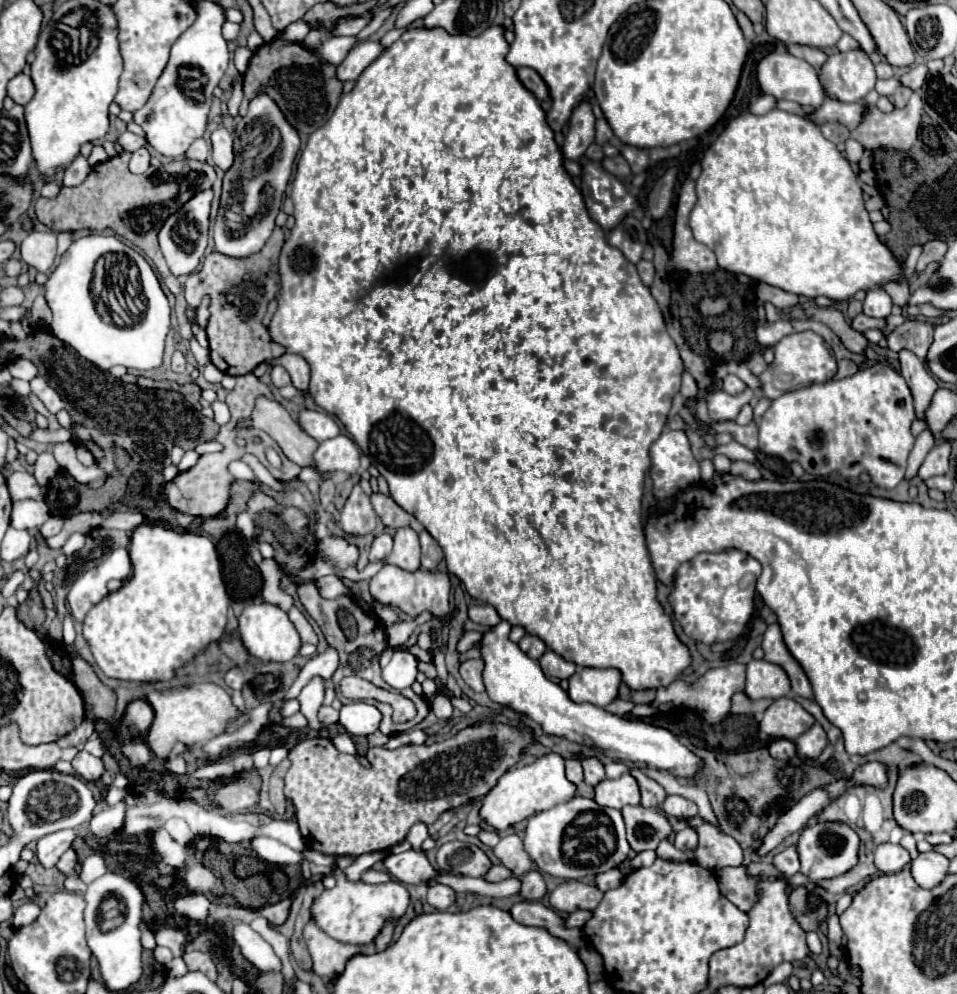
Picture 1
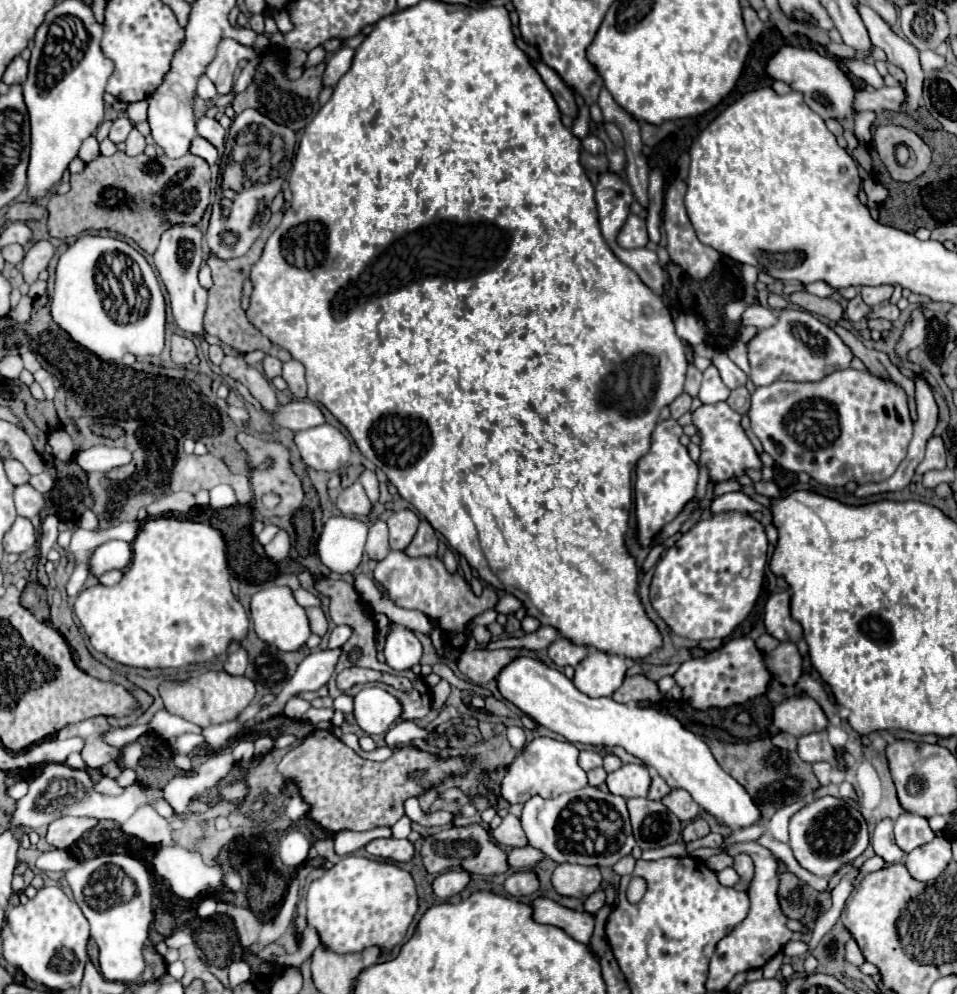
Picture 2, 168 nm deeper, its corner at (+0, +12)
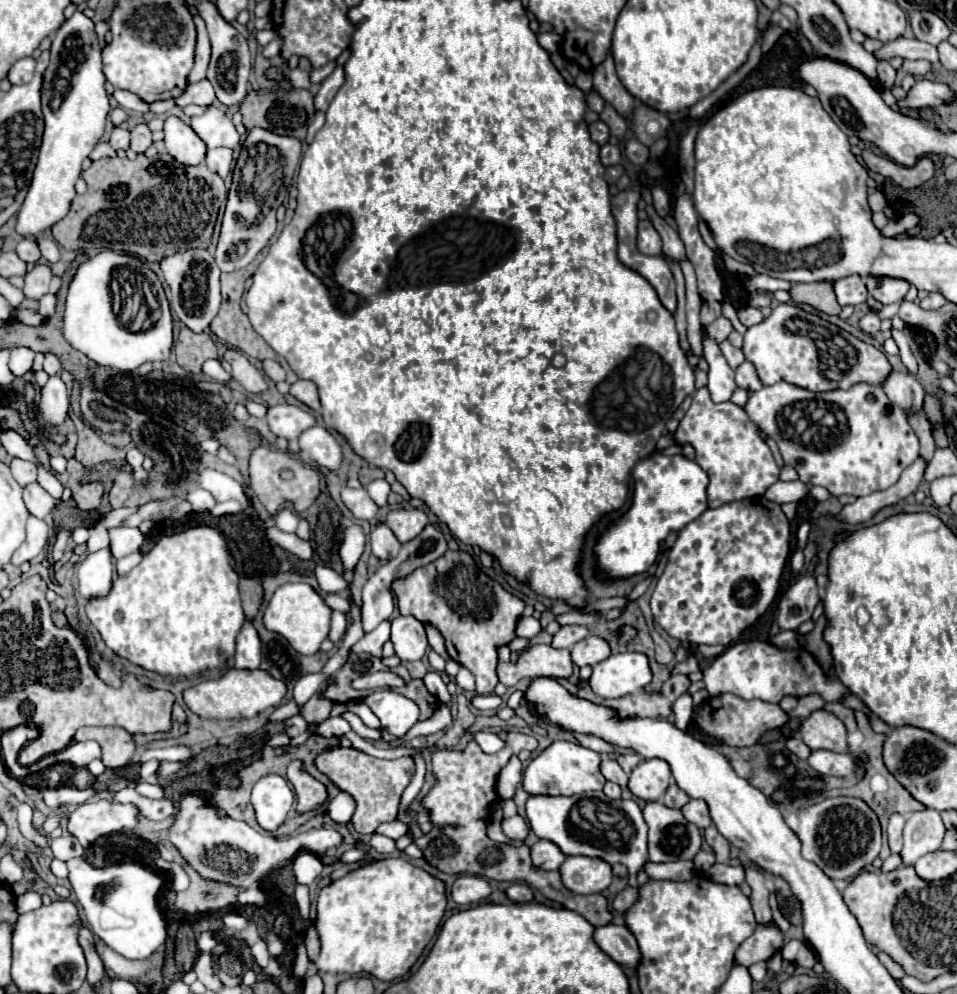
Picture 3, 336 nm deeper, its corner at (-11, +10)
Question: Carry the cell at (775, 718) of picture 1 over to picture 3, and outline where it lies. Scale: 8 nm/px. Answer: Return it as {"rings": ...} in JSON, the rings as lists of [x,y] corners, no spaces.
{"rings":[[[816,710],[800,726],[800,736],[810,750],[848,752],[846,726],[826,710]]]}

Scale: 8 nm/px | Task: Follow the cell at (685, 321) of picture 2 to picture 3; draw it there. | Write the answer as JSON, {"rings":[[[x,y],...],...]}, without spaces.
{"rings":[[[704,338],[704,358],[710,366],[708,370],[708,390],[714,402],[726,402],[730,400],[736,382],[734,382],[734,370],[728,366],[726,358],[722,356],[718,344],[712,338]]]}

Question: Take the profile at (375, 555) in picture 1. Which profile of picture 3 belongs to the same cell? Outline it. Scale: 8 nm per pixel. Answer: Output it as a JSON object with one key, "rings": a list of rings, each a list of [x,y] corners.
{"rings":[[[378,524],[372,528],[370,546],[372,546],[372,554],[384,562],[394,558],[394,554],[398,554],[398,550],[400,550],[398,538],[386,524]]]}

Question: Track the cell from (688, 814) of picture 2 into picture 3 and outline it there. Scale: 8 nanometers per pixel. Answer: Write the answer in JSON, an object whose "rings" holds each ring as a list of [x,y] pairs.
{"rings":[[[690,800],[684,808],[682,814],[688,822],[692,822],[694,826],[698,826],[700,830],[708,828],[712,824],[712,818],[708,814],[708,804],[704,800]]]}

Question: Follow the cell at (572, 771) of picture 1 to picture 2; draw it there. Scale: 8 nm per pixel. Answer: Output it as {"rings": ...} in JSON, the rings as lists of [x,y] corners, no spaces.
{"rings":[[[581,750],[579,752],[579,766],[587,772],[587,770],[591,770],[591,768],[597,768],[597,766],[601,766],[603,764],[603,756],[601,754],[597,754],[597,752],[593,752],[593,750]]]}

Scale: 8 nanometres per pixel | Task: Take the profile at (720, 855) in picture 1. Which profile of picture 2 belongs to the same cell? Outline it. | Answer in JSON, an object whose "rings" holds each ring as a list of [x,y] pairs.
{"rings":[[[737,854],[733,860],[735,860],[733,868],[737,870],[737,874],[739,874],[745,882],[751,882],[751,878],[753,878],[753,860],[751,860],[747,854]]]}

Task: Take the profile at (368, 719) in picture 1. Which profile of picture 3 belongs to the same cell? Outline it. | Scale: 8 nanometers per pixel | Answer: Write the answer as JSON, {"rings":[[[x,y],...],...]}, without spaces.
{"rings":[[[376,690],[362,702],[380,718],[382,728],[396,738],[402,738],[418,722],[418,706],[394,690]]]}

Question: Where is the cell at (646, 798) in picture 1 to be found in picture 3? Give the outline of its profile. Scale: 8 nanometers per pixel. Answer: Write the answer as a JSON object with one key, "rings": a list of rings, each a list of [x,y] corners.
{"rings":[[[672,784],[672,786],[666,790],[662,802],[664,802],[666,806],[670,806],[670,808],[682,808],[684,804],[690,802],[690,796],[688,796],[682,788],[678,788],[676,784]]]}

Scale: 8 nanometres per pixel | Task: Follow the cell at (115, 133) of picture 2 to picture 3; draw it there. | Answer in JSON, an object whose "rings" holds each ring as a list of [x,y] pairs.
{"rings":[[[116,126],[112,130],[108,142],[110,142],[110,146],[114,150],[128,150],[128,146],[130,146],[130,132],[126,130],[126,126]]]}

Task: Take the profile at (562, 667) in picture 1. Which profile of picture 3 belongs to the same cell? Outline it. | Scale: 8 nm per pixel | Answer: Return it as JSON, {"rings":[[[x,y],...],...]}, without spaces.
{"rings":[[[590,634],[586,636],[582,642],[578,642],[572,650],[572,660],[576,666],[596,666],[598,662],[606,660],[612,652],[610,652],[610,646],[608,642],[602,638],[602,636],[596,636],[596,634]]]}

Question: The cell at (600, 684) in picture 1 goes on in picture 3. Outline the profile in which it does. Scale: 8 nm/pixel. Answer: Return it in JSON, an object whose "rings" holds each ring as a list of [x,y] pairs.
{"rings":[[[642,652],[612,654],[594,666],[590,686],[600,698],[622,698],[650,684],[652,670],[648,656]]]}

